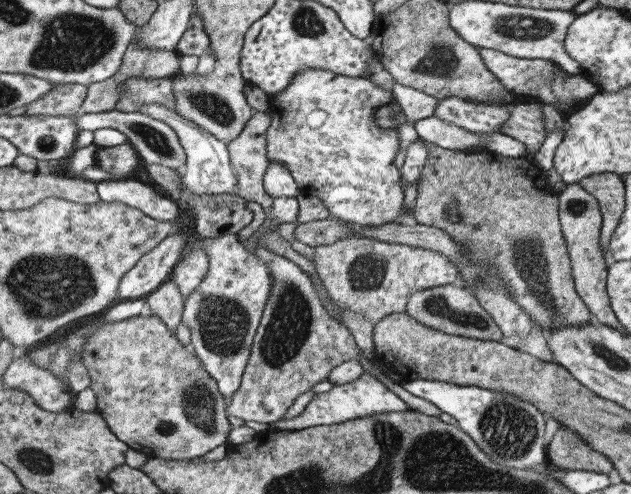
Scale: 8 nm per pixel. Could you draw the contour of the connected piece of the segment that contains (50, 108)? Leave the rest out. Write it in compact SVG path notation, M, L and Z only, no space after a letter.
M76 83L52 84L50 90L25 106L24 115L75 116L87 90L87 86Z

